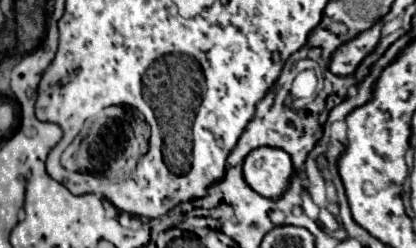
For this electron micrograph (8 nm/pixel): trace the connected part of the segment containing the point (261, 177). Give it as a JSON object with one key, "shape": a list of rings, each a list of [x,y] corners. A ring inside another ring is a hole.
{"shape":[[[256,148],[244,160],[244,178],[264,198],[278,200],[290,186],[294,164],[280,148]]]}

